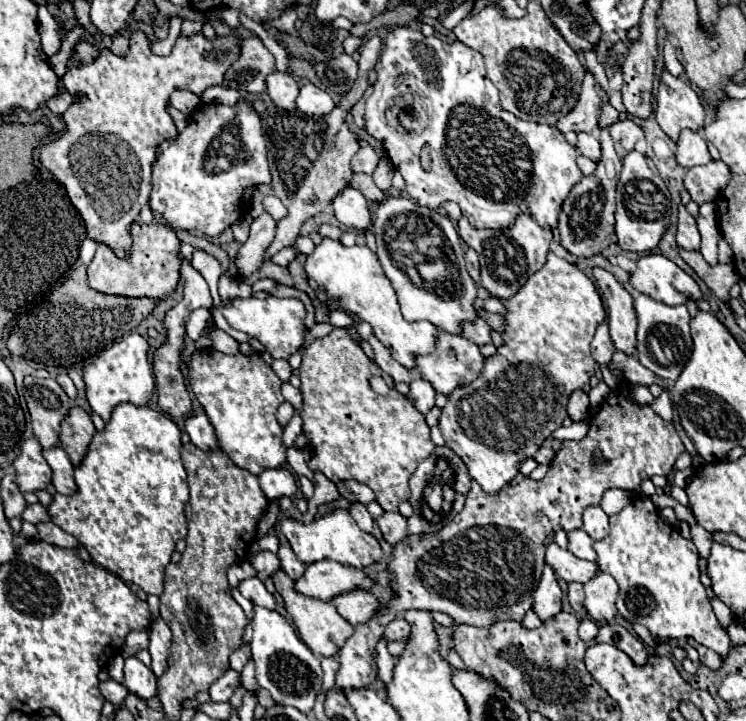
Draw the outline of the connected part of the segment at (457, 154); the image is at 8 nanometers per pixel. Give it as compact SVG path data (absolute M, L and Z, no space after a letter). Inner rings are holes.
M394 27L384 39L376 73L374 93L366 99L364 129L388 151L390 161L406 181L410 199L428 209L438 209L444 201L456 201L476 229L506 229L522 211L528 211L544 227L556 227L564 199L582 179L576 165L578 151L554 127L522 121L504 111L494 83L486 75L484 57L478 51L464 47L460 41L444 43L434 35L424 37L414 27ZM424 145L430 149L430 171L422 169L420 163Z

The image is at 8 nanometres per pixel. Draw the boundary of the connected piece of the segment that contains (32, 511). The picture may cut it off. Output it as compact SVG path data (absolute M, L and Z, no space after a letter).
M36 503L36 505L28 505L28 507L24 509L24 513L22 513L22 519L28 521L28 523L34 523L34 525L40 523L40 521L50 521L46 509L44 509L40 503Z

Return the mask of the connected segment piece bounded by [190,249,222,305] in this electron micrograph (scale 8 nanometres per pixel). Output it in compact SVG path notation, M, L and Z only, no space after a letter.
M194 249L194 255L192 255L192 261L190 261L190 263L192 263L192 267L196 267L196 269L204 275L204 279L208 281L213 304L218 305L218 303L222 303L218 293L218 279L220 279L220 275L222 275L220 261L218 261L216 257L208 255L208 253L202 251L202 249Z

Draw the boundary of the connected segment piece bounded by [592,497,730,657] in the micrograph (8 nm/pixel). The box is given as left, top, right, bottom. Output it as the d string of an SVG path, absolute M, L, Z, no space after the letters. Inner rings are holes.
M634 497L620 513L612 515L608 537L592 547L598 555L600 571L610 573L620 587L616 607L626 621L644 625L654 639L692 637L726 657L730 637L716 619L706 587L700 581L698 549L678 529L660 519L656 505L648 497Z

